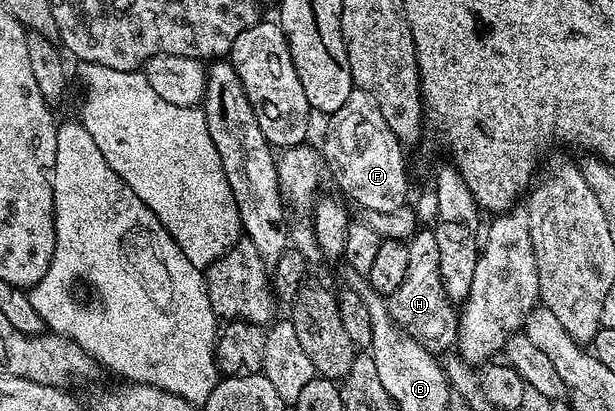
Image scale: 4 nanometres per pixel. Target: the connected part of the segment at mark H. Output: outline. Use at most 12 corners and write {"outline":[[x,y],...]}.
{"outline":[[435,229],[407,239],[409,266],[390,316],[422,348],[460,331],[442,288]]}

